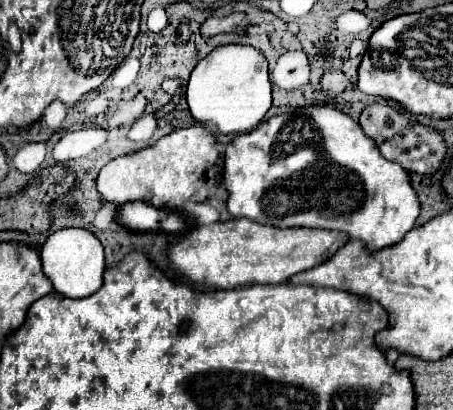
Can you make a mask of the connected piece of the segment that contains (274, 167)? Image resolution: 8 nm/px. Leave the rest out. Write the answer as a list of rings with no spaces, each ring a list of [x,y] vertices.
[[[308,106],[308,108],[296,108],[294,112],[288,114],[280,114],[274,116],[262,124],[258,124],[258,128],[254,128],[248,134],[240,134],[236,136],[228,146],[226,146],[226,158],[224,158],[224,186],[230,192],[228,196],[228,212],[236,218],[250,218],[256,220],[260,224],[268,224],[268,226],[278,226],[278,228],[322,228],[322,230],[338,230],[338,232],[346,232],[350,238],[358,238],[362,240],[368,250],[376,252],[382,250],[386,246],[392,246],[396,242],[400,242],[406,232],[410,232],[416,226],[416,218],[420,214],[420,200],[416,196],[416,190],[410,184],[410,174],[398,164],[398,162],[390,162],[386,160],[378,148],[376,142],[372,142],[368,136],[364,136],[360,124],[350,118],[348,114],[336,110],[334,106]]]

